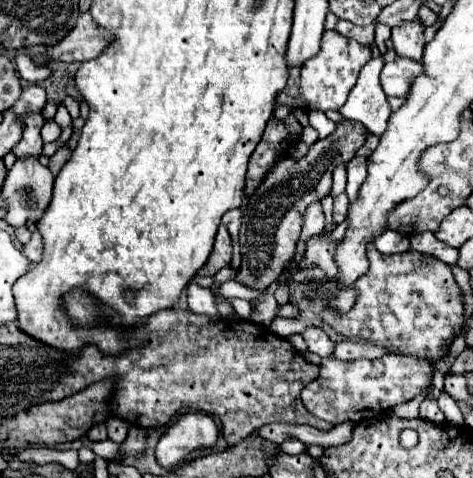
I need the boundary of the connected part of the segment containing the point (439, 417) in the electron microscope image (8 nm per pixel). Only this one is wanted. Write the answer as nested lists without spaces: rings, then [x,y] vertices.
[[[424,399],[422,401],[422,405],[420,405],[420,417],[426,419],[426,421],[430,421],[436,427],[444,427],[446,425],[446,419],[444,419],[444,415],[438,409],[438,405],[436,405],[434,399]]]

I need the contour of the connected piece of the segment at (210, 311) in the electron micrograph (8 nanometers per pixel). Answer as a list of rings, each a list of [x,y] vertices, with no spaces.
[[[194,281],[188,285],[188,309],[194,315],[210,317],[214,321],[218,321],[222,317],[222,313],[216,309],[216,301],[214,301],[210,289],[198,287]]]

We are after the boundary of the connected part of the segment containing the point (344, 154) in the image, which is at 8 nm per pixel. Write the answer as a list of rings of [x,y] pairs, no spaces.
[[[342,121],[332,135],[316,141],[308,155],[300,161],[290,157],[280,159],[270,173],[262,179],[258,189],[246,197],[240,223],[240,255],[242,265],[236,273],[236,281],[250,289],[266,289],[270,283],[278,279],[284,265],[294,257],[296,241],[302,229],[302,215],[308,203],[326,197],[332,187],[332,169],[338,163],[348,163],[354,153],[362,147],[368,131],[360,123]]]

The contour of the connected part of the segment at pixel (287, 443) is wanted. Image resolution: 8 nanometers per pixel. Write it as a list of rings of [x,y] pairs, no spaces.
[[[291,438],[286,439],[279,447],[289,455],[296,455],[307,451],[307,446],[304,443]]]

